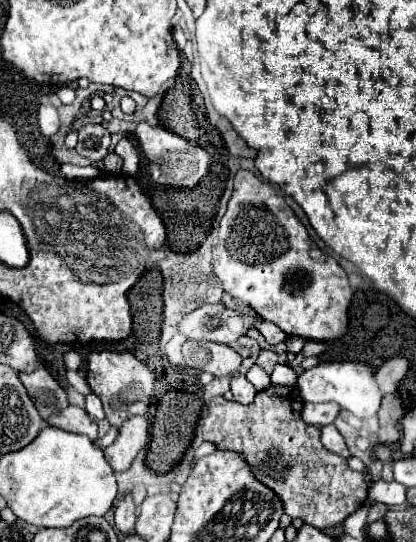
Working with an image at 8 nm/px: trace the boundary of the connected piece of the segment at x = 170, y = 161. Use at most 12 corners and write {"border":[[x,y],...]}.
{"border":[[163,127],[135,135],[159,185],[193,189],[209,171],[205,149]]}

